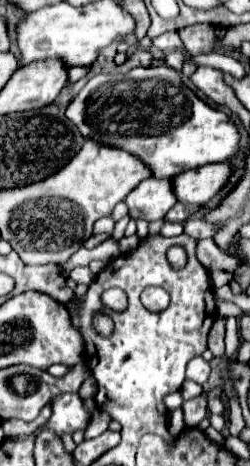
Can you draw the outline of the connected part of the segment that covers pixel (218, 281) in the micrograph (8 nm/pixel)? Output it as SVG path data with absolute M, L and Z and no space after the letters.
M212 271L209 273L210 284L214 290L222 287L223 285L228 283L228 280L232 278L234 274L224 271Z

